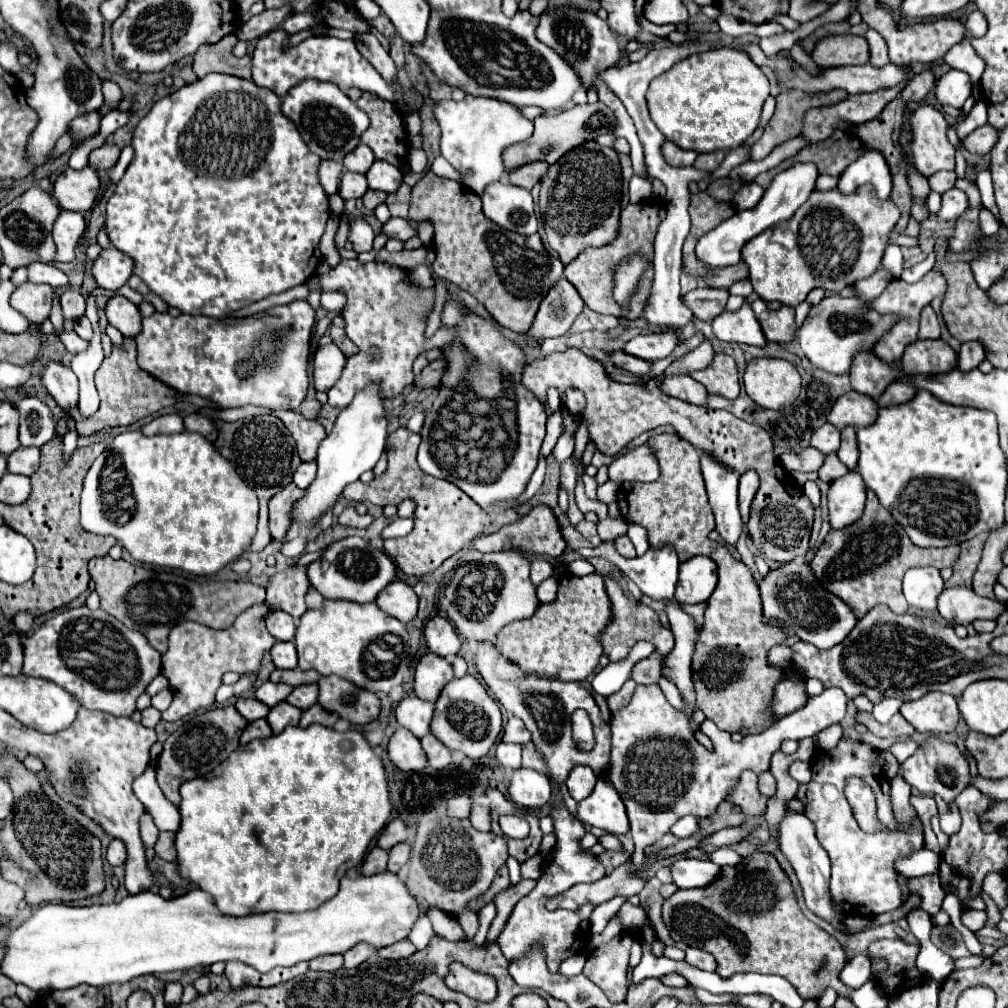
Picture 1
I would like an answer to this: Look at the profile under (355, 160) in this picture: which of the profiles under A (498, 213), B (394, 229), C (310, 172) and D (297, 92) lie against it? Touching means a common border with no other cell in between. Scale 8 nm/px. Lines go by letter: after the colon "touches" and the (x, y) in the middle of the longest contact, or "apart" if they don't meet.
A: apart
B: apart
C: apart
D: touches (350, 151)

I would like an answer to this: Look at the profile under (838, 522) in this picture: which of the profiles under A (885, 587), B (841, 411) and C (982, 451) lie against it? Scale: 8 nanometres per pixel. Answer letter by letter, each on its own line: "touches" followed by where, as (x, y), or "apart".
A: touches (859, 518)
B: apart
C: touches (861, 477)

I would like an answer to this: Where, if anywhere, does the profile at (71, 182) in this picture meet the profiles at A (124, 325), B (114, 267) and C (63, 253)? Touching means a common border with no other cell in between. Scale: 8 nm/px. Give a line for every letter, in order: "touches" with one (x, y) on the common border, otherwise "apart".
A: apart
B: apart
C: touches (74, 211)

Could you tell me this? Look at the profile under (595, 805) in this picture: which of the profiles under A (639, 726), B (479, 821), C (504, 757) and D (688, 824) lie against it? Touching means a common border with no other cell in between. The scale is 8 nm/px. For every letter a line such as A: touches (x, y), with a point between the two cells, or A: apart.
A: touches (620, 798)
B: apart
C: apart
D: apart

